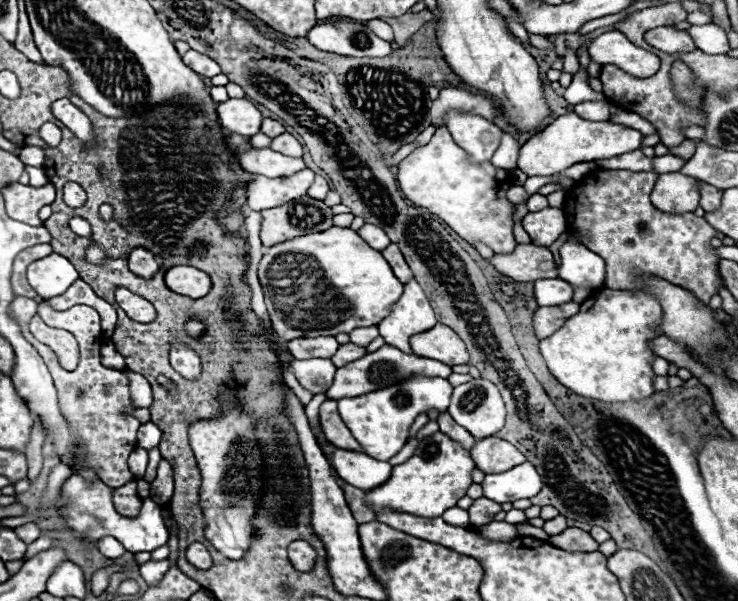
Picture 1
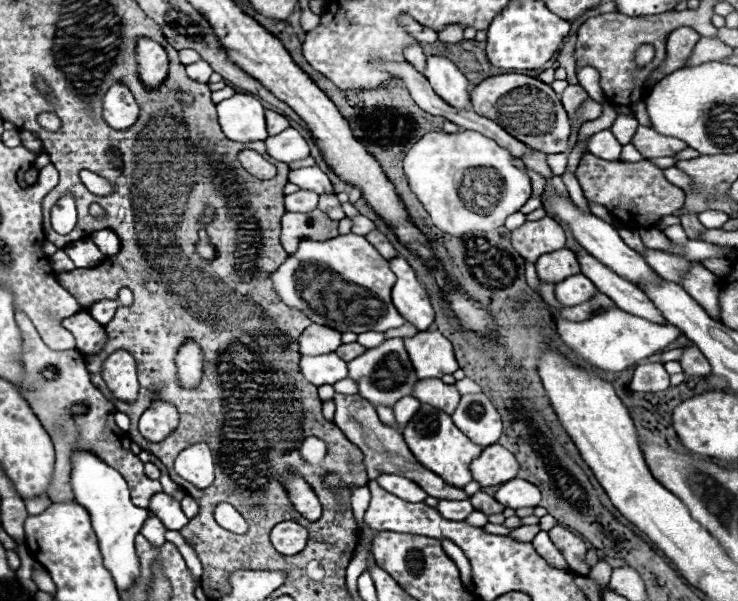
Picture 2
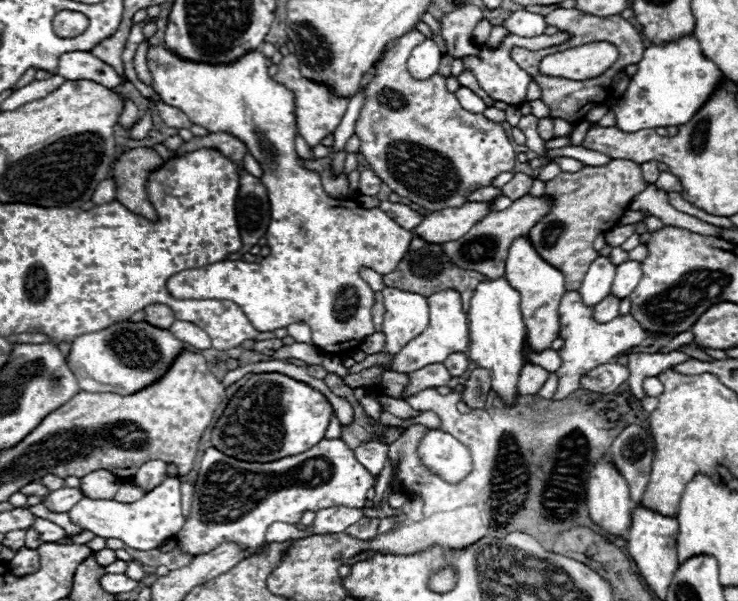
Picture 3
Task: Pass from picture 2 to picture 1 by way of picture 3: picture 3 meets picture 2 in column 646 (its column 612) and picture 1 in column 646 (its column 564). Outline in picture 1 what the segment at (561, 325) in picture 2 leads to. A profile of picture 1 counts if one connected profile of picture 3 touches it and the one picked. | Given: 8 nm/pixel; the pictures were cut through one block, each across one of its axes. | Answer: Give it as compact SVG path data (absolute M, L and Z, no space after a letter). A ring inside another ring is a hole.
M602 288L590 294L580 304L580 312L560 330L540 340L540 352L558 382L578 396L602 402L642 400L654 394L650 360L656 354L648 342L658 336L660 324L662 308L652 294Z

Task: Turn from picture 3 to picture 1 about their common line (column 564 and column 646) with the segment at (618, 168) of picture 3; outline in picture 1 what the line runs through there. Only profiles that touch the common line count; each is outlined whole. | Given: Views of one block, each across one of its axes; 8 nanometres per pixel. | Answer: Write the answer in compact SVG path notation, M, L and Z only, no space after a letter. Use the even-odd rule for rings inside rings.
M592 170L586 178L578 180L570 192L566 192L566 202L562 206L568 234L576 236L584 246L600 254L606 262L606 286L614 290L632 290L632 288L644 288L646 276L668 280L670 284L682 286L690 290L702 304L708 304L708 300L718 294L718 286L722 284L718 276L718 256L714 254L714 248L708 244L710 238L714 238L716 230L704 220L698 218L692 212L686 214L668 214L658 210L650 202L650 192L654 188L658 174L646 172L646 174L634 174L630 170Z

